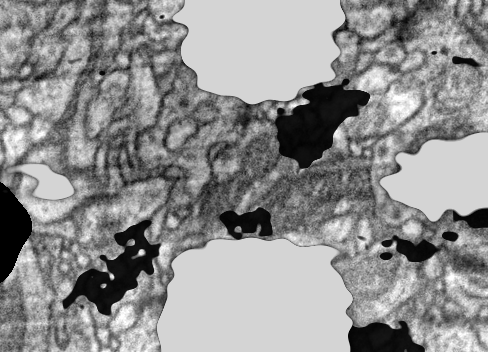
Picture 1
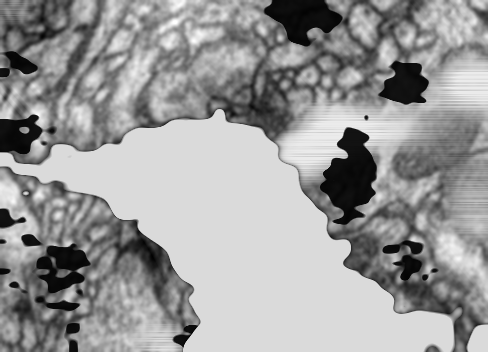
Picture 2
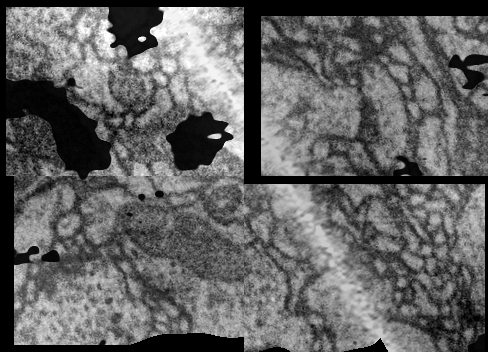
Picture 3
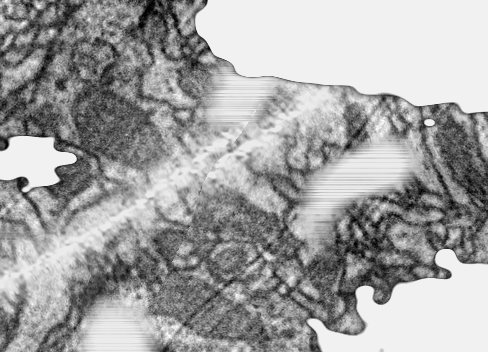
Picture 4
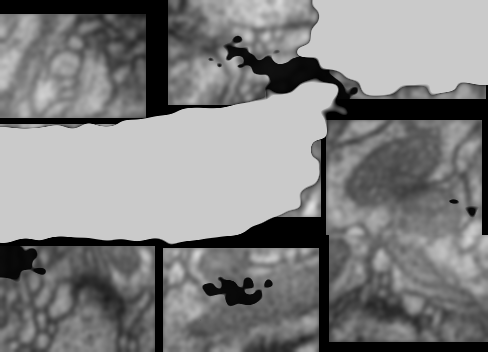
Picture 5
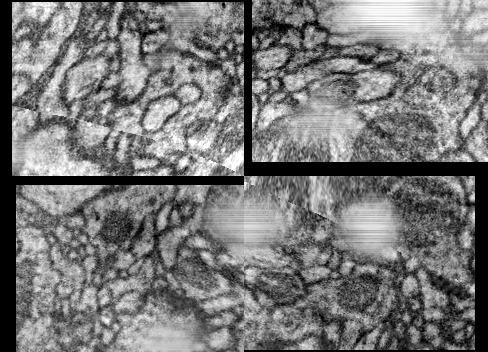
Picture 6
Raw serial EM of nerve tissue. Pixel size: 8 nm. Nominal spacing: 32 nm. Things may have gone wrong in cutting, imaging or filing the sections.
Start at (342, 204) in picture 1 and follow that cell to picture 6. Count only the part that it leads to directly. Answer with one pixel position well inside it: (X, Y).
(322, 232)

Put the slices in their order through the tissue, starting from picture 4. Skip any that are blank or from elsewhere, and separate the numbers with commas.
4, 3, 2, 5, 1, 6

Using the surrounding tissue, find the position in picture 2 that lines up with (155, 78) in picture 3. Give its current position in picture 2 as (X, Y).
(341, 92)

